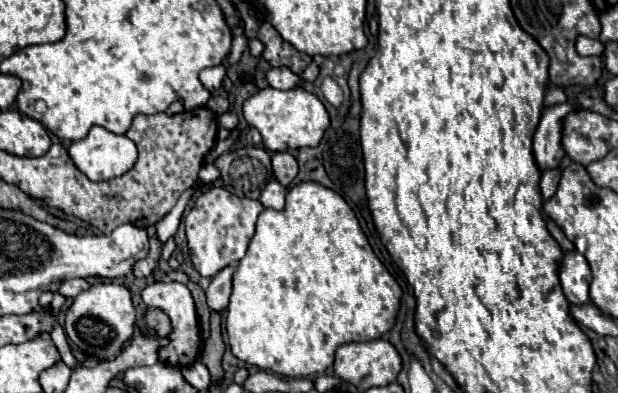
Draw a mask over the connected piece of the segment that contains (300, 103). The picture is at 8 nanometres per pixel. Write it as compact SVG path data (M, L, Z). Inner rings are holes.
M267 86L257 94L253 94L249 100L245 100L243 116L249 126L259 130L259 134L263 136L265 148L271 152L293 152L305 146L315 148L331 124L323 102L305 88L283 92Z

